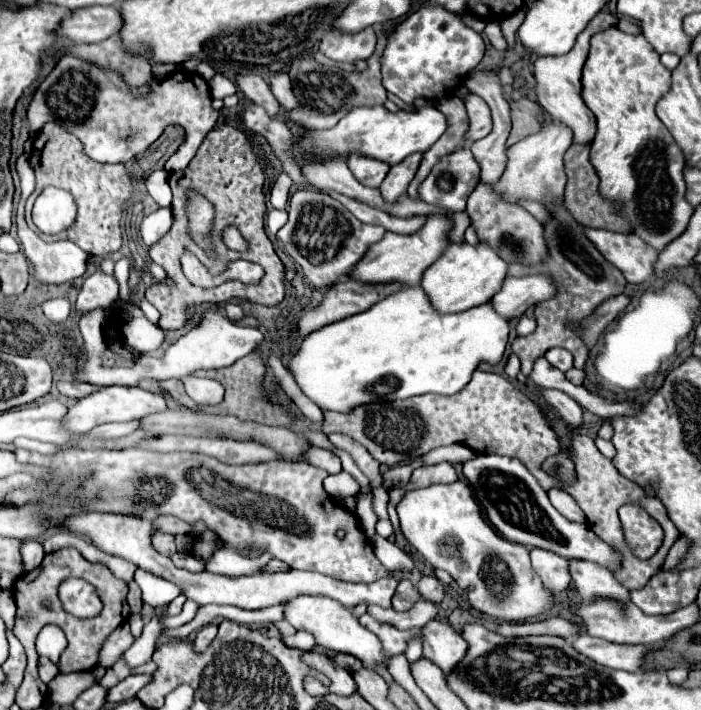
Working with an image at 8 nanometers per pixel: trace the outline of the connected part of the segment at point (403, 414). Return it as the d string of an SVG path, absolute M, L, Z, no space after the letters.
M476 369L470 383L456 395L428 393L402 401L366 405L350 415L342 415L342 419L338 417L340 415L336 413L328 415L328 419L324 419L324 431L336 433L342 429L344 435L364 445L378 463L388 467L406 461L412 463L436 447L460 443L476 453L496 453L520 459L546 491L560 485L540 467L546 457L560 453L558 435L544 419L540 407L522 389L512 385L512 381L496 373Z

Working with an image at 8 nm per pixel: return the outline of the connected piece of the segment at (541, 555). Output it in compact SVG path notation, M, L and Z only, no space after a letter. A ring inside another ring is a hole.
M530 549L532 567L542 577L544 585L552 591L564 591L572 583L572 575L568 569L568 559L546 549Z

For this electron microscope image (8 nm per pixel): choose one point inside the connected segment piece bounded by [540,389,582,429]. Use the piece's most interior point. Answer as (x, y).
(570, 411)

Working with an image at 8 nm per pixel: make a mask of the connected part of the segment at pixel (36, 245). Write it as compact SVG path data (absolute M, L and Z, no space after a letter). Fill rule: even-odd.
M26 171L24 175L20 175L20 185L22 185L22 195L20 195L18 211L16 211L16 225L18 225L18 237L20 237L20 243L22 243L22 251L28 257L28 261L32 263L34 279L40 281L40 283L66 283L70 279L82 276L87 269L88 253L84 253L78 245L74 245L70 241L44 243L24 221L24 203L28 199L28 195L34 191L34 175L32 175L32 171Z

